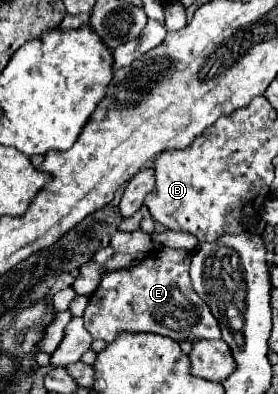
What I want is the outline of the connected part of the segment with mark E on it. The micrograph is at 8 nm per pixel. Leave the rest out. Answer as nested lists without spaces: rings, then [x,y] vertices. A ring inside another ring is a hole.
[[[158,248],[152,250],[138,266],[130,270],[118,270],[104,274],[100,282],[100,290],[90,296],[88,308],[84,310],[84,328],[90,332],[94,340],[112,342],[120,332],[154,332],[160,336],[168,336],[172,340],[188,340],[196,342],[200,338],[218,340],[220,328],[216,318],[212,316],[210,308],[200,300],[200,296],[192,290],[192,282],[188,276],[192,254],[188,250],[174,250],[174,248]]]

